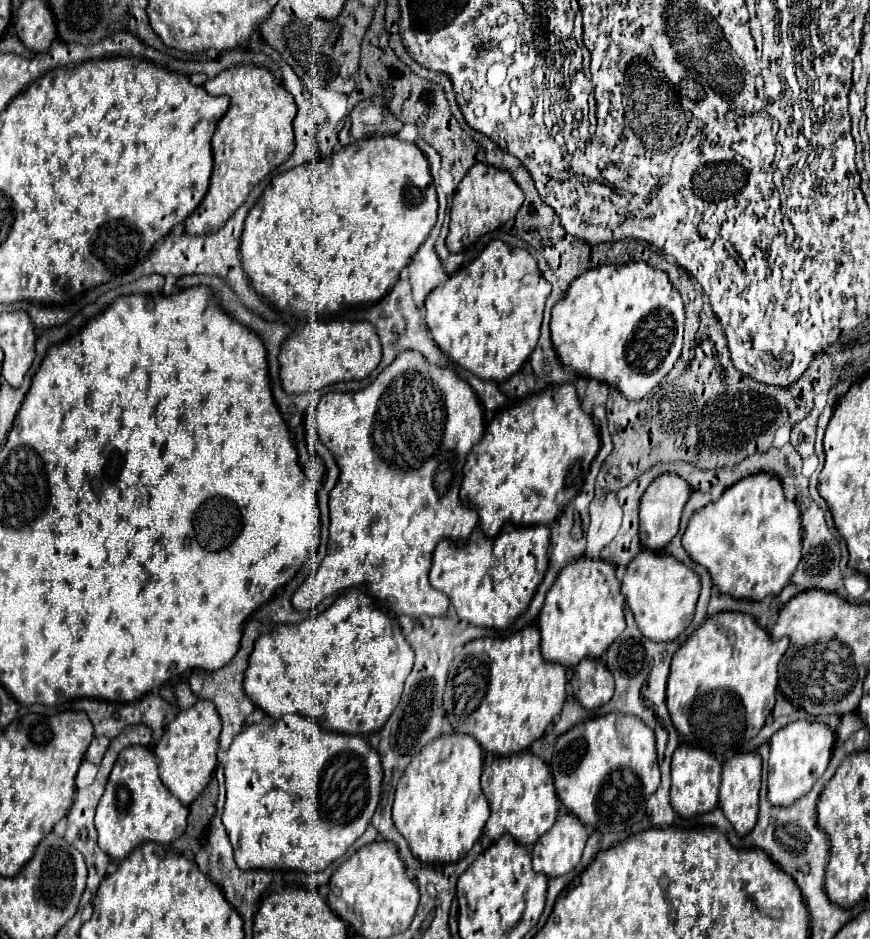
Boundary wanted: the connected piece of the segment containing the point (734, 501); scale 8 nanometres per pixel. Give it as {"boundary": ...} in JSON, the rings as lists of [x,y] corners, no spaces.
{"boundary":[[[752,474],[730,486],[718,502],[710,502],[692,516],[682,546],[696,564],[708,570],[712,584],[722,594],[746,600],[778,596],[800,560],[798,508],[784,496],[778,476]]]}

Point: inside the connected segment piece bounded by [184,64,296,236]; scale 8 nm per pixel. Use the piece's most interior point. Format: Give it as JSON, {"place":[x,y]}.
{"place":[255,135]}

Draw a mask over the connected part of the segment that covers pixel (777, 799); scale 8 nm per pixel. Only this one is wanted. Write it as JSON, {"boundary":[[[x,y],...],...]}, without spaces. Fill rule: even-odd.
{"boundary":[[[790,722],[770,738],[770,762],[768,762],[768,802],[774,806],[790,806],[794,800],[810,792],[816,780],[824,774],[836,734],[822,722]]]}

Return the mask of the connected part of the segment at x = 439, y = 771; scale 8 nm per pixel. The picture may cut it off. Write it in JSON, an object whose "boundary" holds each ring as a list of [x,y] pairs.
{"boundary":[[[450,734],[428,744],[406,768],[396,788],[392,818],[420,862],[458,862],[480,838],[490,816],[480,788],[482,764],[484,754],[474,736]]]}

